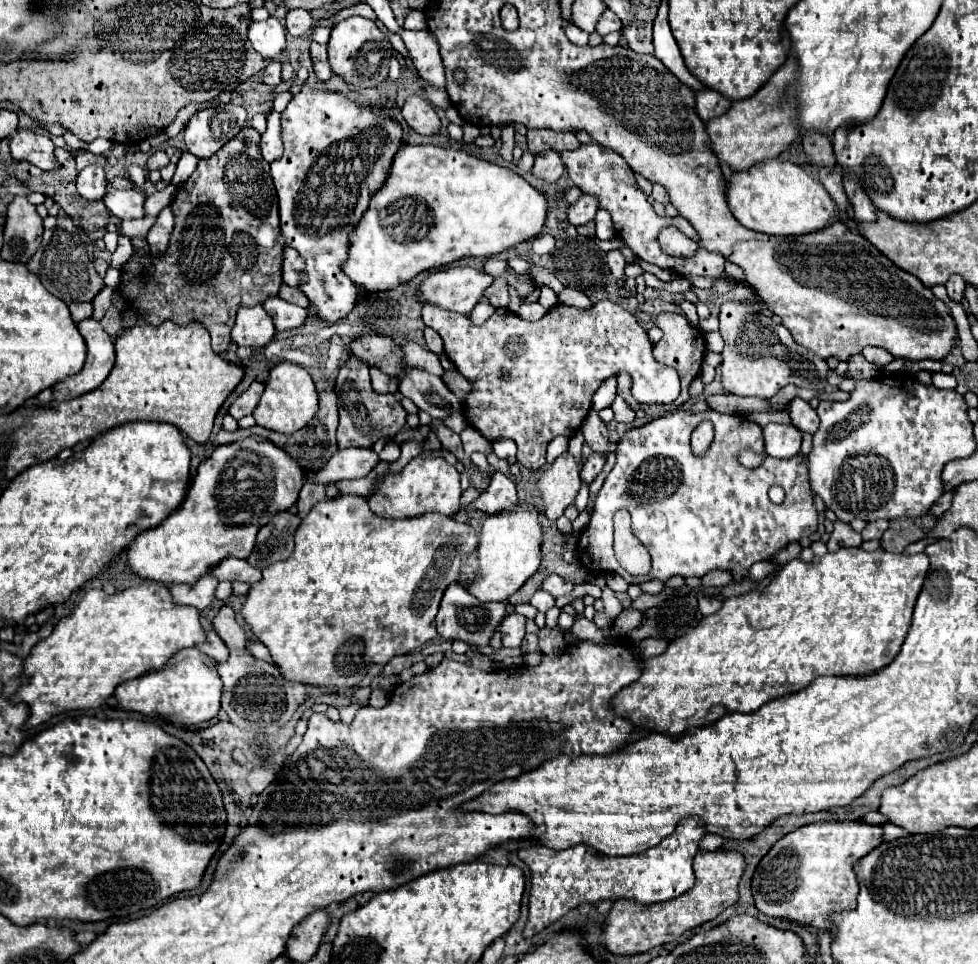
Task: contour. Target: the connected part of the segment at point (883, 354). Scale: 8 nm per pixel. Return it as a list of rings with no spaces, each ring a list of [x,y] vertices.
[[[864,348],[861,353],[864,354],[864,358],[868,362],[878,364],[878,366],[886,366],[886,364],[890,364],[894,360],[894,356],[890,352],[886,352],[886,350],[882,350],[882,348]]]

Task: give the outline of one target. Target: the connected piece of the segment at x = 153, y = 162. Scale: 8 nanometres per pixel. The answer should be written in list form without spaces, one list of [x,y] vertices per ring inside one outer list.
[[[156,150],[150,158],[148,158],[148,170],[162,170],[168,164],[168,156],[164,150]]]

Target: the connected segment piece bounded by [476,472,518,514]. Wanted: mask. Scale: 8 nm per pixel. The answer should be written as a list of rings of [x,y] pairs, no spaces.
[[[500,472],[492,474],[492,482],[488,486],[488,492],[480,494],[476,504],[478,508],[482,508],[488,514],[494,514],[498,510],[506,510],[510,508],[510,504],[514,504],[518,500],[516,492],[514,492],[514,484],[508,484],[508,478]]]

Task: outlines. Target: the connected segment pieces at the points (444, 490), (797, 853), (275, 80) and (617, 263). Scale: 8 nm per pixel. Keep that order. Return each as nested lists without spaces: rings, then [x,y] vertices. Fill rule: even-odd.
[[[416,456],[400,474],[388,474],[380,490],[368,500],[370,510],[382,518],[412,518],[422,512],[454,514],[460,508],[460,474],[440,456]]]
[[[862,820],[854,822],[814,822],[800,826],[798,830],[786,834],[782,840],[778,840],[770,852],[762,858],[758,864],[754,878],[752,878],[752,894],[756,900],[756,908],[772,918],[788,918],[794,922],[800,922],[804,926],[812,926],[818,930],[830,930],[834,924],[830,920],[830,914],[854,910],[856,908],[856,896],[858,896],[858,880],[854,866],[860,858],[864,858],[870,850],[882,844],[882,826],[872,826]]]
[[[270,62],[262,72],[262,82],[268,86],[280,84],[280,62]]]
[[[620,250],[608,252],[608,254],[606,254],[606,262],[608,262],[608,266],[610,266],[610,270],[612,270],[612,274],[614,274],[616,278],[622,278],[622,276],[624,276],[626,260],[624,260],[624,256],[622,256]]]

